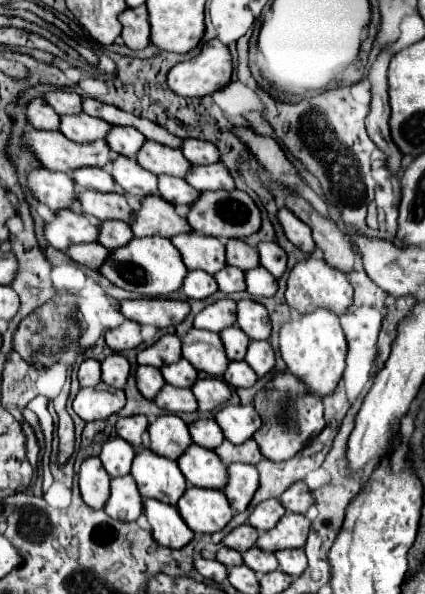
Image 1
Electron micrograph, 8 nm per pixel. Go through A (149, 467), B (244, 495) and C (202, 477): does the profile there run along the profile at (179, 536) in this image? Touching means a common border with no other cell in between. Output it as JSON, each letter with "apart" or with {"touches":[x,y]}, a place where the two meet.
{"A":{"touches":[160,501]},"B":"apart","C":"apart"}

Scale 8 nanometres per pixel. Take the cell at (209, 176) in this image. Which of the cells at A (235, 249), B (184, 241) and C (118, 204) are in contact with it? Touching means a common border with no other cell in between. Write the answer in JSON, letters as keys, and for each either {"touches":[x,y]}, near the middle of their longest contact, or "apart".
{"A":"apart","B":"apart","C":"apart"}

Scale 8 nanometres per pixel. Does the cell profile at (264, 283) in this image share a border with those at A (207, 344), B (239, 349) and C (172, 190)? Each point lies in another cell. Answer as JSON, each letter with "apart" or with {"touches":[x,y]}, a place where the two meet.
{"A":"apart","B":"apart","C":"apart"}

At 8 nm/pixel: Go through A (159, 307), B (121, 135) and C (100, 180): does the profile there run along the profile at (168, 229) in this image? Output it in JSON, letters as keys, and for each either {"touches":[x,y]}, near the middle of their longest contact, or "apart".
{"A":"apart","B":"apart","C":"apart"}

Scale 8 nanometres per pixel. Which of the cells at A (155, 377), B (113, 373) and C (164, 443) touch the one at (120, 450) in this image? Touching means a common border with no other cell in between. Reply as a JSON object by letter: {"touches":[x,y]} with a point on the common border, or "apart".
{"A":"apart","B":"apart","C":"apart"}

